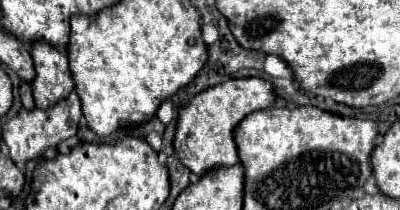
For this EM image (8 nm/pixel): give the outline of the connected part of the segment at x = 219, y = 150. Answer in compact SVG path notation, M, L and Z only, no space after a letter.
M240 78L228 80L224 84L216 84L196 98L190 100L188 106L180 110L174 148L178 158L186 168L194 174L206 174L220 166L234 166L240 162L238 148L234 142L234 132L238 124L246 118L246 114L256 110L266 110L274 106L276 92L274 84L264 78Z

